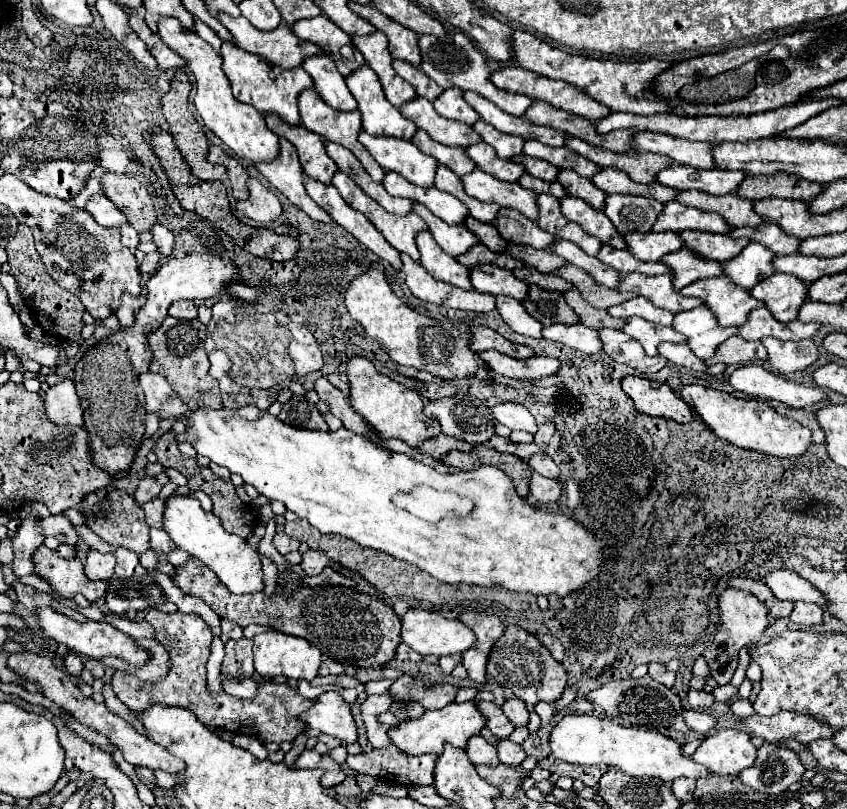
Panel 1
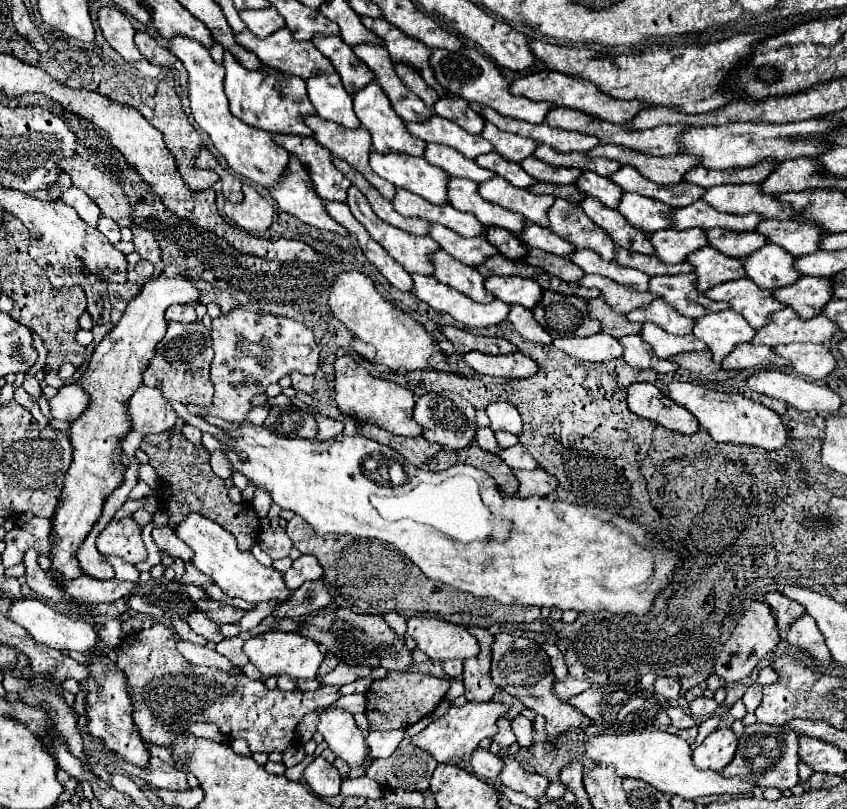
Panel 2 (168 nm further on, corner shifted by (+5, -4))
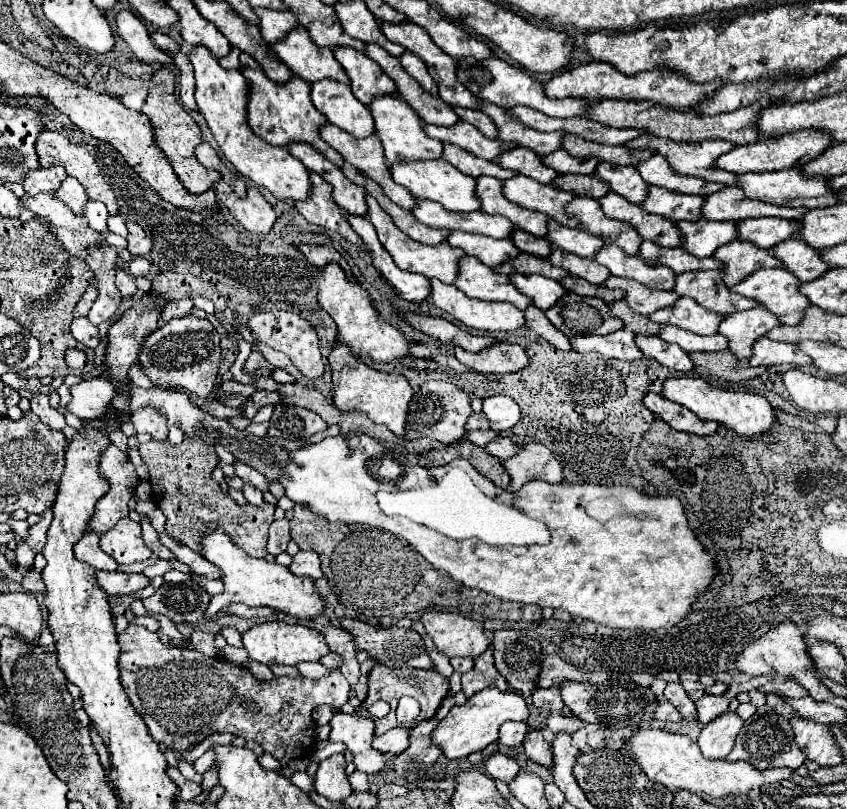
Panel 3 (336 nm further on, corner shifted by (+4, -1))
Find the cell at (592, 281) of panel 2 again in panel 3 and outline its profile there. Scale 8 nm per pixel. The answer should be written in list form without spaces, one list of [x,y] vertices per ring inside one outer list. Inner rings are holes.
[[[609,277],[605,281],[605,287],[623,289],[627,293],[625,301],[639,315],[651,315],[657,309],[671,307],[679,299],[679,295],[675,291],[655,291],[655,289],[647,289],[645,285],[639,285],[637,281],[623,279],[623,277]]]

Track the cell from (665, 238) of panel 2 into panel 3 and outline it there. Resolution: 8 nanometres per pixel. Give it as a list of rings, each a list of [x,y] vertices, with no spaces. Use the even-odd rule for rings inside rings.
[[[679,221],[683,233],[683,247],[695,257],[711,257],[715,249],[735,241],[733,221]]]

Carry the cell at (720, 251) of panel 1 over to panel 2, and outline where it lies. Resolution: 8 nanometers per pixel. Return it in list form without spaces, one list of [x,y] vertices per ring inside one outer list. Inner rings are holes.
[[[710,228],[706,230],[706,240],[708,246],[716,248],[724,256],[734,256],[734,258],[746,258],[754,250],[762,248],[766,244],[766,238],[758,232],[728,232],[722,228]]]

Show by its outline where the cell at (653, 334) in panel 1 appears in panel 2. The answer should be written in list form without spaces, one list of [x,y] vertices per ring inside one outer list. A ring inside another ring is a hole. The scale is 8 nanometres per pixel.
[[[644,322],[642,324],[642,332],[640,338],[652,346],[654,354],[658,358],[668,358],[680,352],[694,352],[694,350],[706,350],[706,344],[702,344],[700,340],[696,340],[692,334],[686,336],[674,336],[664,332],[660,326],[652,324],[652,322]]]

